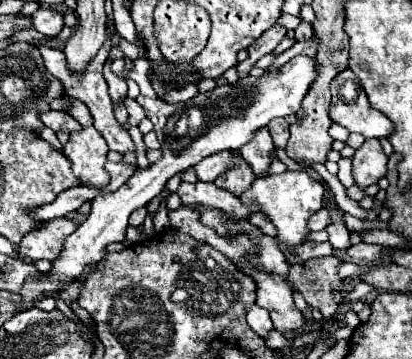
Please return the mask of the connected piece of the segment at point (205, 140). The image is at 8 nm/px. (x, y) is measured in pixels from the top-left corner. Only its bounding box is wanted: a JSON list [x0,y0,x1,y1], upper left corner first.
[21,56,317,310]

